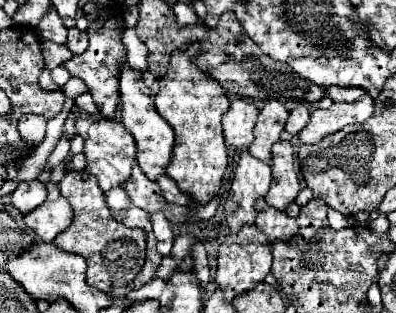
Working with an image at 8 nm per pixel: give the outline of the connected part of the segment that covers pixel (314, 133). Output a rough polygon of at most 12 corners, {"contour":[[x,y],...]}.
{"contour":[[373,98],[315,108],[299,132],[303,144],[317,144],[347,124],[373,114]]}

